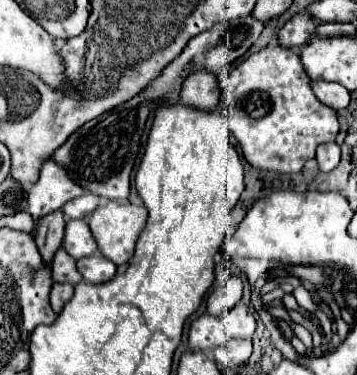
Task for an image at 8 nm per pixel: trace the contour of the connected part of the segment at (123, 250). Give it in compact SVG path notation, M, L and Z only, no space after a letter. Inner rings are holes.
M111 200L99 206L87 222L99 252L121 266L133 256L135 242L147 224L147 208Z

